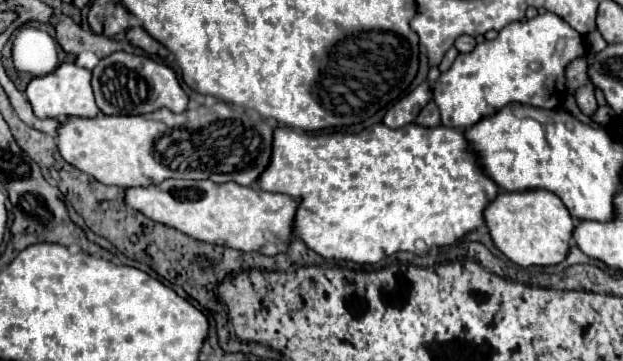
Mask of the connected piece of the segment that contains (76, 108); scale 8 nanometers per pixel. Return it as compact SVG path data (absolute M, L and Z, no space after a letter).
M61 64L47 76L33 78L27 86L27 98L33 106L35 116L39 118L65 118L65 116L81 116L95 118L99 108L95 106L95 94L91 88L91 72L77 64Z

